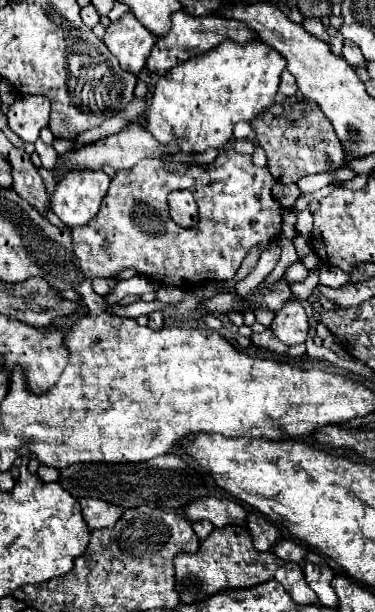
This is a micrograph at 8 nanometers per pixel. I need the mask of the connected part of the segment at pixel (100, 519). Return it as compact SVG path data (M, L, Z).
M82 498L80 506L82 506L84 522L90 526L90 530L94 530L94 528L112 528L124 512L122 508L106 504L104 500L92 500L92 498Z

